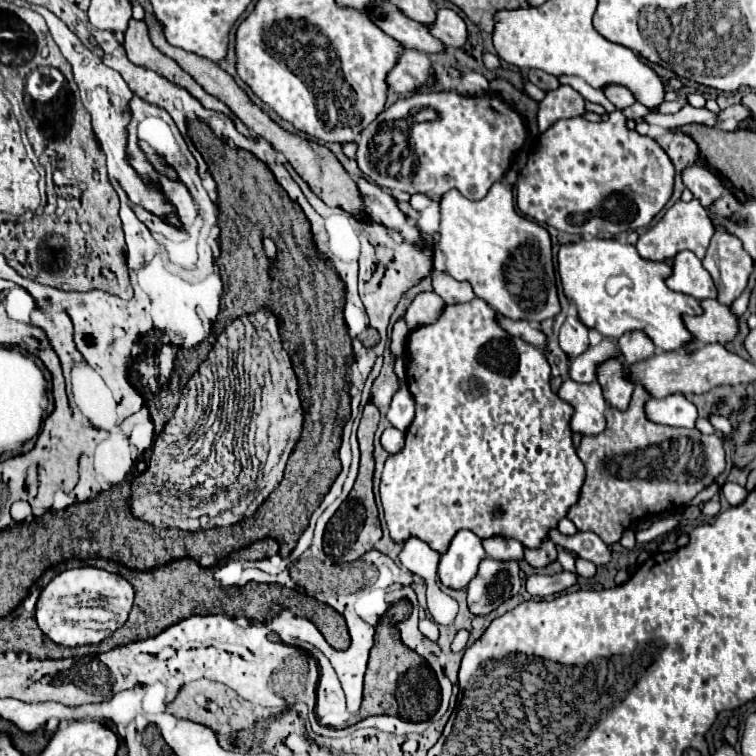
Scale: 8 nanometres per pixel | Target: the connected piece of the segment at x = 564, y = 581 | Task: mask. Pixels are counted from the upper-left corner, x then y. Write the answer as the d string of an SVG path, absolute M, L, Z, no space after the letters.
M561 572L561 574L553 574L553 576L545 576L545 574L533 574L527 578L527 592L531 596L539 596L539 598L547 598L553 596L561 590L567 590L569 586L573 586L577 582L577 574L575 572Z

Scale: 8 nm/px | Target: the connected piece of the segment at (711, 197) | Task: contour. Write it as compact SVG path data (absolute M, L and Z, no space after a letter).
M687 166L681 174L685 188L703 204L703 208L711 208L711 204L723 194L721 180L707 166Z

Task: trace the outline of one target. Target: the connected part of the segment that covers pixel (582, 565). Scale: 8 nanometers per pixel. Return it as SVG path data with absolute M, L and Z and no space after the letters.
M575 557L576 573L585 578L592 578L596 573L596 566L585 559Z

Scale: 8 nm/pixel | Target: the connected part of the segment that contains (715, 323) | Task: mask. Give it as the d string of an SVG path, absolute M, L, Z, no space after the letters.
M703 300L701 316L685 316L685 326L699 340L699 344L727 344L735 340L739 332L739 318L729 306L717 300Z

